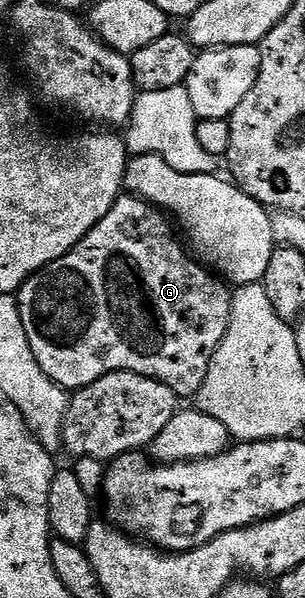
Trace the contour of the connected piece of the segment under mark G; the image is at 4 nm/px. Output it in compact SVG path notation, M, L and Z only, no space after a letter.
M122 195L69 253L39 269L18 290L30 351L34 351L38 367L54 383L75 391L111 373L137 373L166 383L177 398L195 398L226 335L226 327L230 327L233 290L205 268L179 236L172 234L167 220L149 201Z

